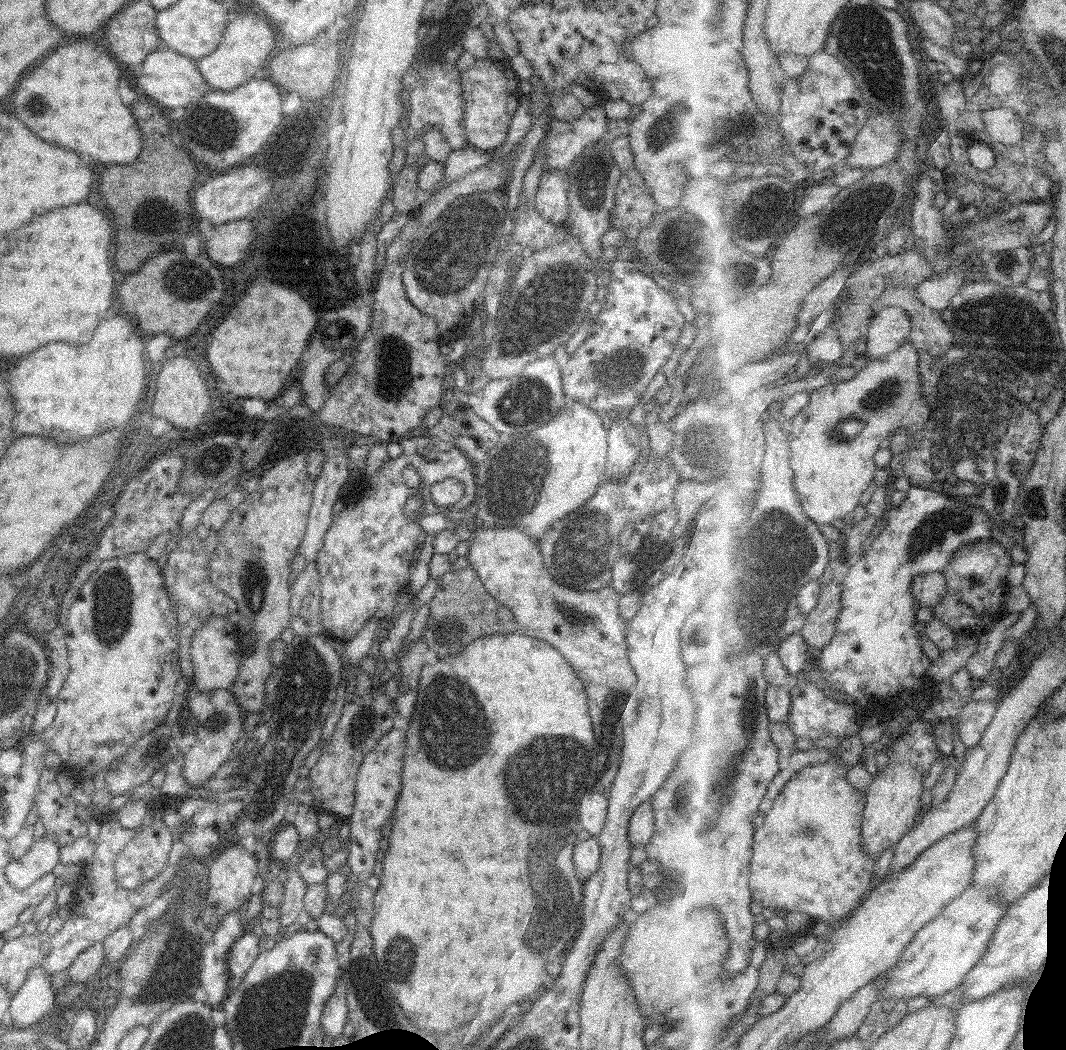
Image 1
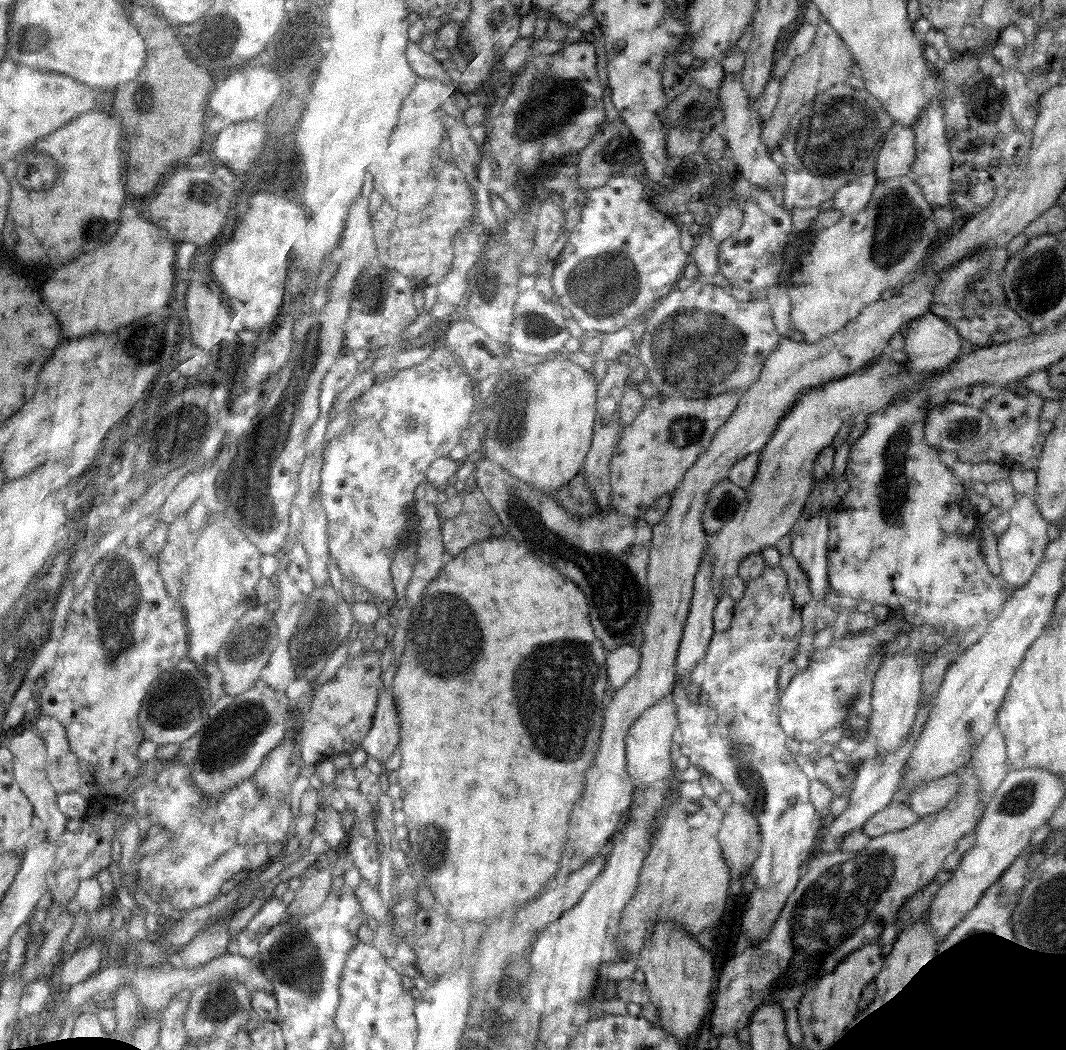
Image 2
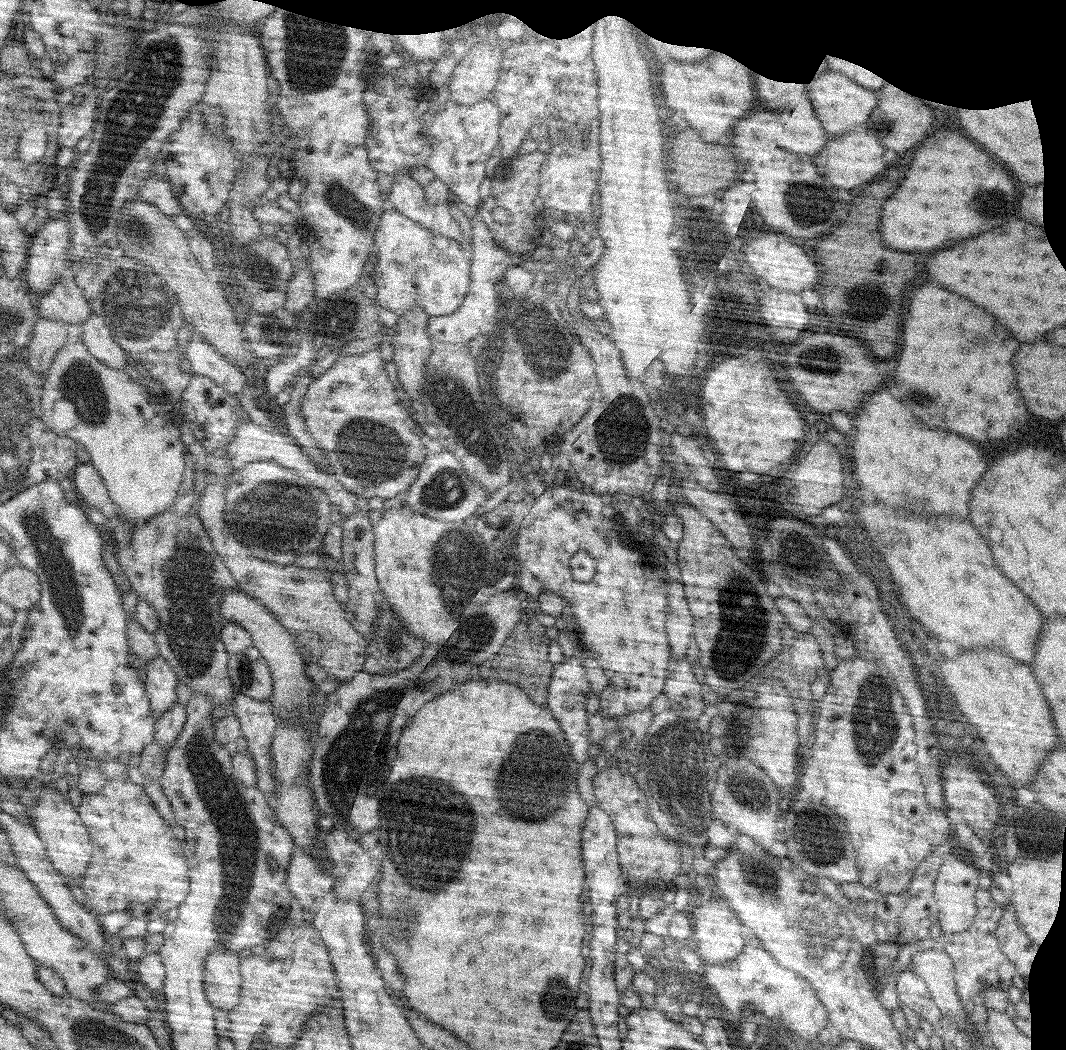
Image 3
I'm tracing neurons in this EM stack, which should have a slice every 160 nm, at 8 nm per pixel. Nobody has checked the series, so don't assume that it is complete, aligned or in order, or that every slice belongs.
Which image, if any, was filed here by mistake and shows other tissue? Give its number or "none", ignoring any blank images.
none

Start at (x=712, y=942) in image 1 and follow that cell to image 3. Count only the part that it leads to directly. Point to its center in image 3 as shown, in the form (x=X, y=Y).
(x=225, y=979)

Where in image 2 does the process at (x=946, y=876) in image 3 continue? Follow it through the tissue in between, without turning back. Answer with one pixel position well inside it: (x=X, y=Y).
(x=29, y=754)

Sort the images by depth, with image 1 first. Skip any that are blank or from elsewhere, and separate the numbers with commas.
1, 3, 2

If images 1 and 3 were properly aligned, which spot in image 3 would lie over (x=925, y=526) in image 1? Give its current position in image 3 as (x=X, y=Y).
(x=38, y=518)

